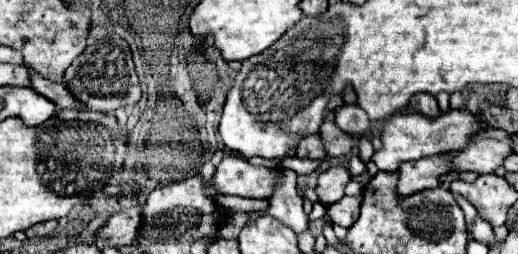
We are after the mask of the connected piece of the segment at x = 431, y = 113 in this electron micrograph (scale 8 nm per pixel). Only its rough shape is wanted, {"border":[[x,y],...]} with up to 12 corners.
{"border":[[414,94],[412,110],[428,118],[440,114],[436,98]]}

